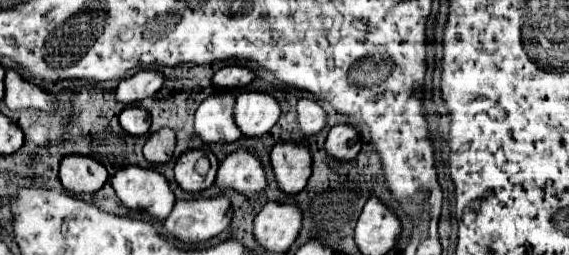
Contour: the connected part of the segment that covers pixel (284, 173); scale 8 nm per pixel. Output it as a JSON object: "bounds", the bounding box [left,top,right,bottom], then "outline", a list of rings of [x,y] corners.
{"bounds":[271,144,311,194],"outline":[[[277,144],[271,150],[271,166],[283,194],[299,194],[311,176],[311,154],[303,146]]]}

